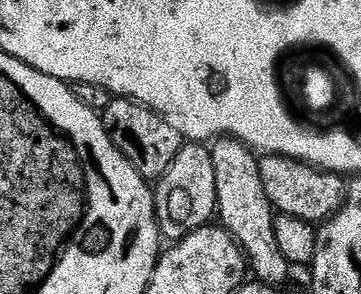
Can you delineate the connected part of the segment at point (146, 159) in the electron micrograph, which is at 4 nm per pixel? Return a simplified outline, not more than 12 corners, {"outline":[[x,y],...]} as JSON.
{"outline":[[113,98],[110,141],[149,181],[178,157],[182,137],[141,103]]}

